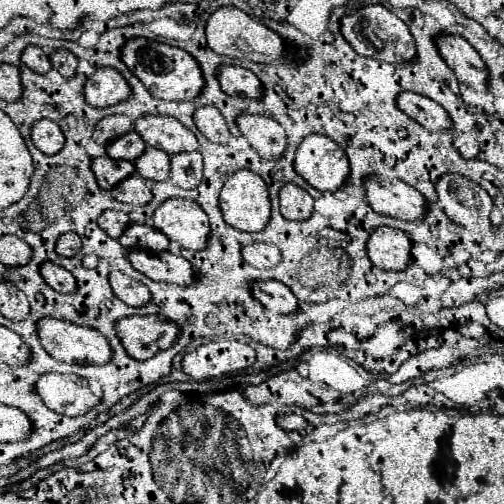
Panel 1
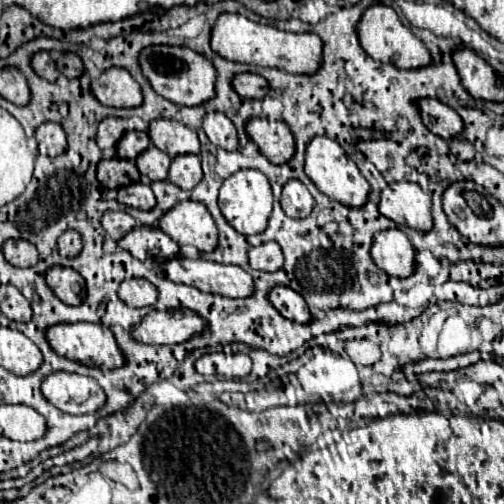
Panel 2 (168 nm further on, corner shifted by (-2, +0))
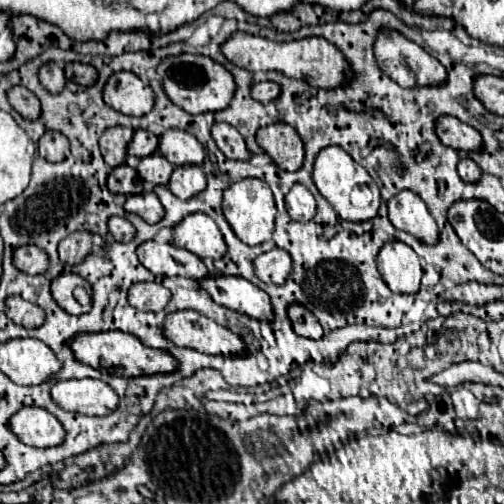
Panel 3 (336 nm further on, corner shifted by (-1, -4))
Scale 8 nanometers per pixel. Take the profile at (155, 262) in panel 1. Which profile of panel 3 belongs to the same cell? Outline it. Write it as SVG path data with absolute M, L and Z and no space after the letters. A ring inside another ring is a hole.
M207 277L199 285L211 299L227 309L239 311L257 321L273 321L273 305L265 291L243 277Z

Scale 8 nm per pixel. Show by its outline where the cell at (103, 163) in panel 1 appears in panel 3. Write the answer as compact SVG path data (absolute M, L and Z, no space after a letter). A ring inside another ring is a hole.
M119 165L117 169L111 169L107 179L111 193L123 193L123 195L139 195L143 191L143 181L137 175L137 171L129 165Z

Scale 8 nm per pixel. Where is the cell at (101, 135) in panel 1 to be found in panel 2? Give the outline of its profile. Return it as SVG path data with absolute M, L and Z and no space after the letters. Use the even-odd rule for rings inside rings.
M106 117L100 121L98 125L98 133L96 133L96 143L100 149L110 149L114 147L120 137L126 131L126 123L120 117Z

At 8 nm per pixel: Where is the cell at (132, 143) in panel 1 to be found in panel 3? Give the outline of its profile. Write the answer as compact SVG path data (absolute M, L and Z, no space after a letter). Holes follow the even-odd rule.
M135 131L133 135L133 141L129 145L129 155L135 155L135 157L147 157L147 155L153 155L159 147L159 137L149 133L149 131Z

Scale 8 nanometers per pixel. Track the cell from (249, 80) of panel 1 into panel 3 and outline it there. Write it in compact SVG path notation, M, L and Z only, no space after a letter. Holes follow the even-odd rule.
M273 81L255 83L253 89L251 89L251 95L253 95L259 103L263 103L263 105L267 105L269 101L275 101L275 99L279 97L279 93L281 93L281 87L279 87L277 83L273 83Z

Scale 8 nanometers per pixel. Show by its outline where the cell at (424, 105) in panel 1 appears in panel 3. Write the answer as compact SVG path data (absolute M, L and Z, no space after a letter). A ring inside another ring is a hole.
M441 117L435 129L437 129L437 137L441 139L441 143L447 147L453 147L455 151L471 153L483 147L481 133L455 117Z

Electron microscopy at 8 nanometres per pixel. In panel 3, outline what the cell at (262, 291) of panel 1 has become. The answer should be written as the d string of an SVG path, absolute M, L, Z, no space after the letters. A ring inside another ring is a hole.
M291 305L289 307L289 319L291 319L297 335L307 337L307 339L321 339L323 337L323 329L321 329L319 321L303 305Z

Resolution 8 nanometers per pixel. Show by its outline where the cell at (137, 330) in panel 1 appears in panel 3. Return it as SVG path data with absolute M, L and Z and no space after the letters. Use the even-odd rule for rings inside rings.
M175 311L167 315L165 335L177 347L189 347L205 355L243 355L247 345L241 335L217 325L197 311Z

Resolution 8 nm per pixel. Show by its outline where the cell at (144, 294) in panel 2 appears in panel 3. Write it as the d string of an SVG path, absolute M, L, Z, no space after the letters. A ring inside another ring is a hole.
M135 283L129 289L129 303L141 311L161 311L171 299L171 291L159 283Z

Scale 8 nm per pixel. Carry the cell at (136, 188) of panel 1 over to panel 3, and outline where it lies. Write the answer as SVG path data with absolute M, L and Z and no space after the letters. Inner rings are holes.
M155 193L129 195L127 203L125 203L125 211L139 215L141 219L145 219L151 225L161 221L161 217L165 215L165 209L163 209L163 205L161 205L161 201L157 199Z

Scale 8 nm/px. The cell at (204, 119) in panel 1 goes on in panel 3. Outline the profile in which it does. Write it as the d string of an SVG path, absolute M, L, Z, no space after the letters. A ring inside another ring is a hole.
M215 123L213 129L211 129L211 135L213 135L217 147L223 151L225 157L241 159L241 161L251 159L251 153L249 153L249 149L245 145L245 139L229 123Z

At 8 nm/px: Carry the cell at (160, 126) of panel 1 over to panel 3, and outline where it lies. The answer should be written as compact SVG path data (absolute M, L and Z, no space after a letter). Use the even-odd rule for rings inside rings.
M167 129L159 141L159 153L171 165L203 165L205 149L203 145L187 131Z

